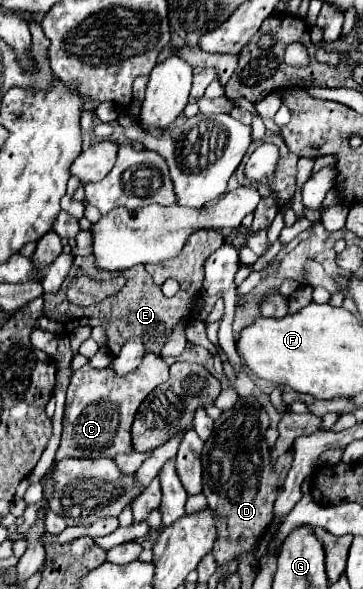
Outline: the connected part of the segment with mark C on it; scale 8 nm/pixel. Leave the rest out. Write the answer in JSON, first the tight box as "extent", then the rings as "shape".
{"extent":[57,353,169,461],"shape":[[[147,353],[143,357],[143,363],[131,371],[125,377],[115,377],[111,369],[95,369],[91,365],[83,365],[77,369],[71,377],[71,385],[67,389],[67,403],[65,403],[65,415],[63,415],[63,435],[61,445],[57,449],[57,461],[67,457],[115,457],[119,453],[133,453],[131,445],[131,425],[135,419],[135,413],[141,405],[141,401],[163,381],[169,377],[169,365],[153,353]]]}

